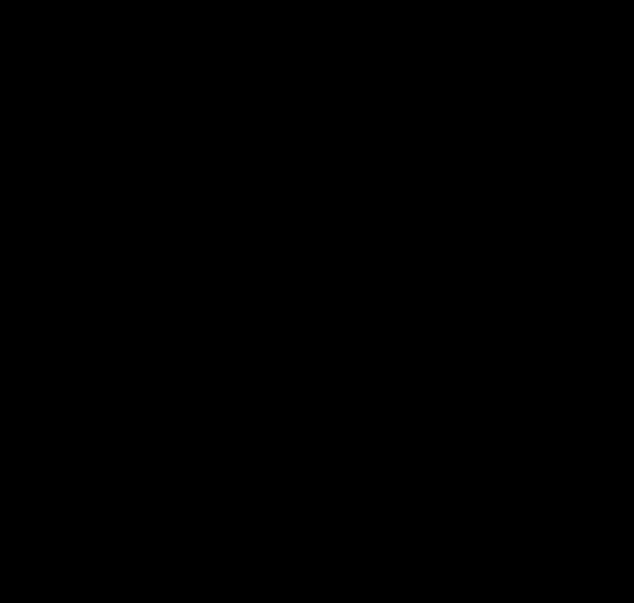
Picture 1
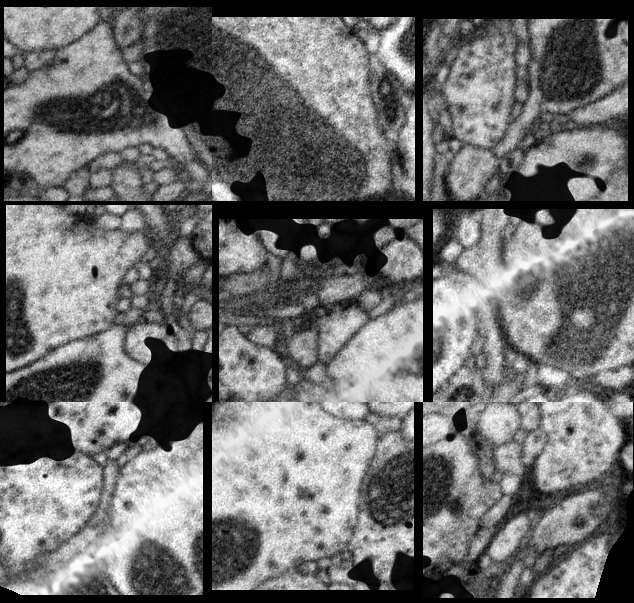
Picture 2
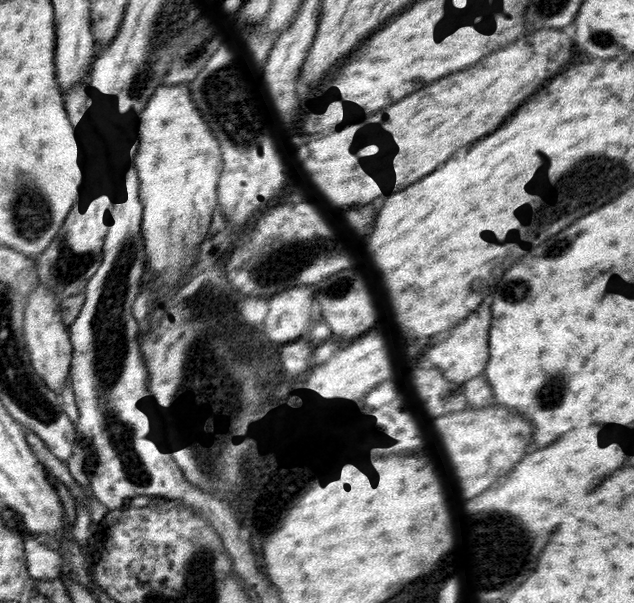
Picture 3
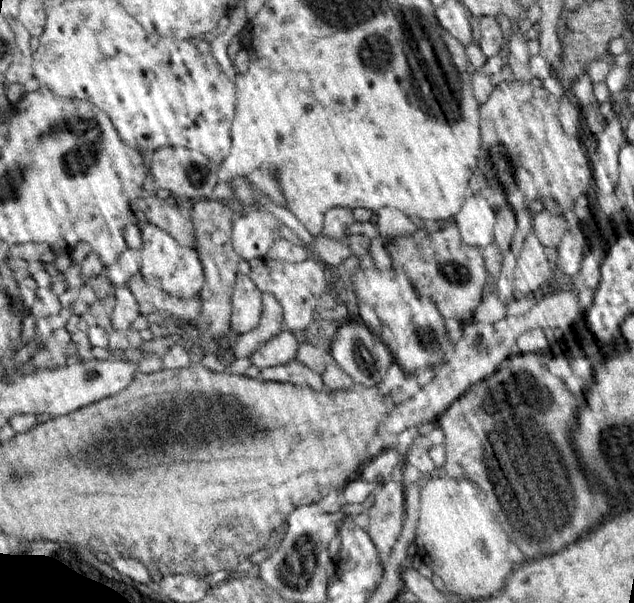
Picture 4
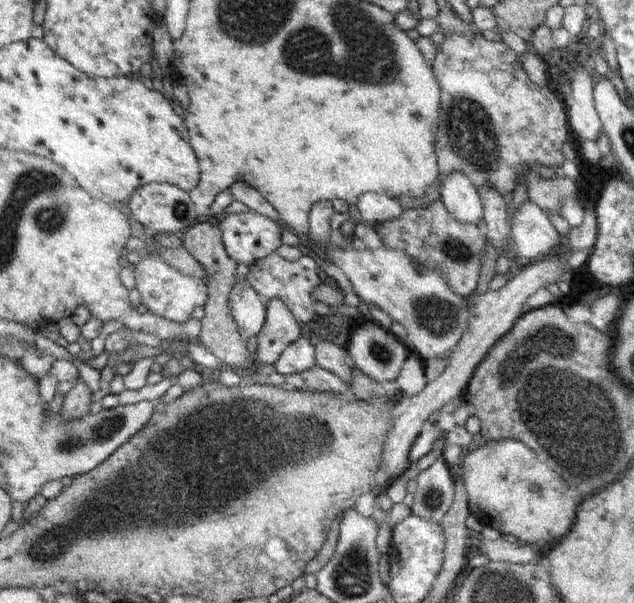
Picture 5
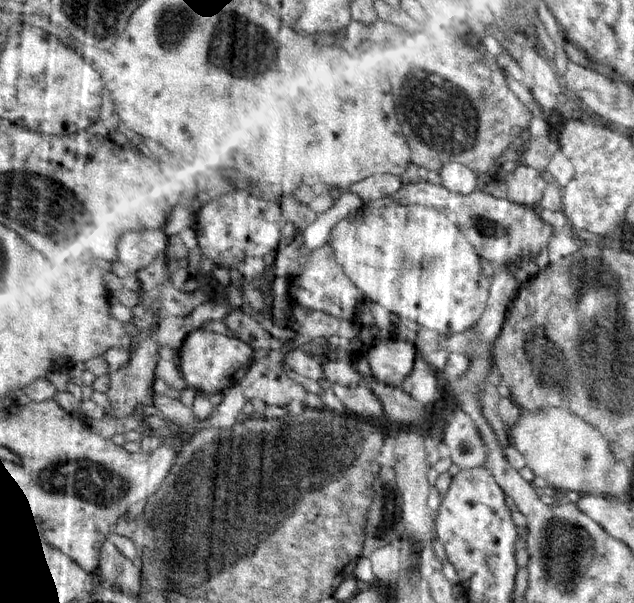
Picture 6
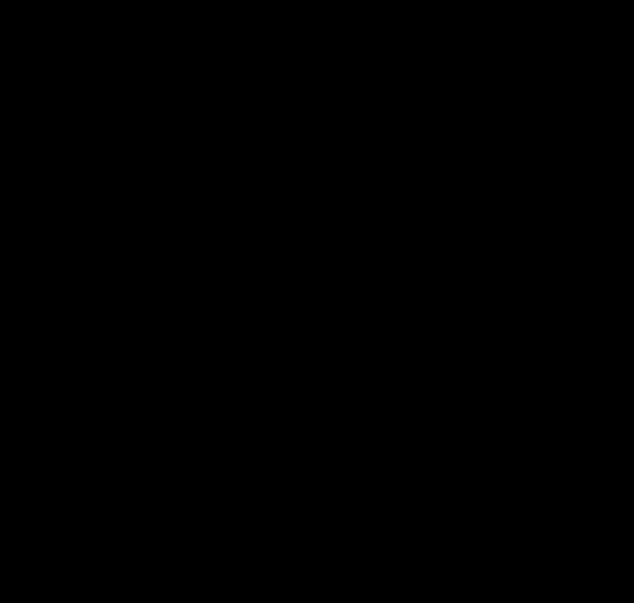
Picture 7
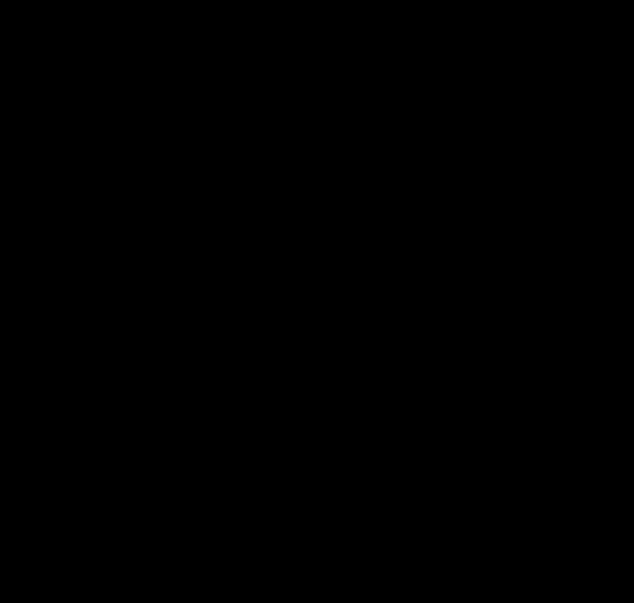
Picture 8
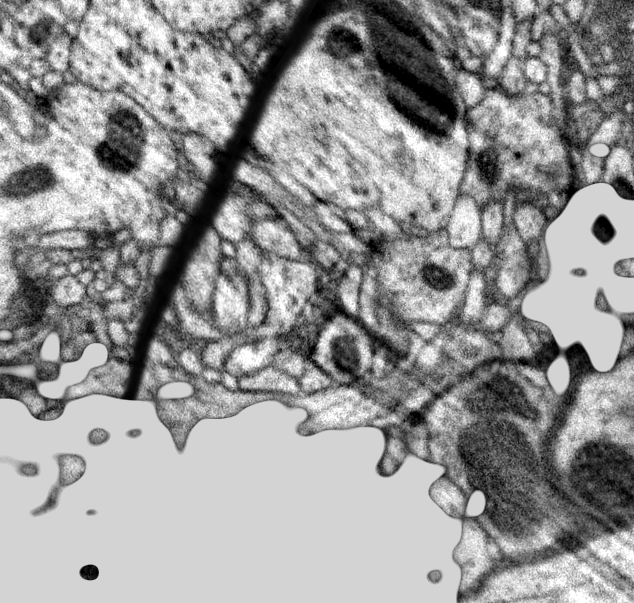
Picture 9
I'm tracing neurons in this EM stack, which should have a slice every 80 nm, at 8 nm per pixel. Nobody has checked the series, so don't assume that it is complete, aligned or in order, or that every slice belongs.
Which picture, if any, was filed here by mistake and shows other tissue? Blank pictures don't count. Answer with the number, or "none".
3

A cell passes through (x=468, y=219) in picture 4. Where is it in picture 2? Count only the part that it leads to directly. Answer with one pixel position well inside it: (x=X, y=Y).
(x=435, y=426)

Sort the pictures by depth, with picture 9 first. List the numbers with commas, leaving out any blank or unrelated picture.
9, 4, 5, 2, 6

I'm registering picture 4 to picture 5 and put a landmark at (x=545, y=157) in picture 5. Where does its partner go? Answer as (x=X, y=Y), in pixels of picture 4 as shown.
(x=561, y=203)

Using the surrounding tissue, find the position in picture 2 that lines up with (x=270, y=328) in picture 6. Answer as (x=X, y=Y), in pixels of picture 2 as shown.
(x=279, y=280)

